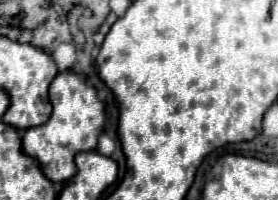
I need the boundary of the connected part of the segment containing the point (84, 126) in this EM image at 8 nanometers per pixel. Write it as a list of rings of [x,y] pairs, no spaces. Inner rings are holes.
[[[60,72],[50,84],[50,102],[54,106],[52,116],[46,124],[28,128],[22,136],[22,148],[28,156],[40,162],[42,172],[52,182],[66,182],[76,174],[74,156],[84,150],[94,150],[98,144],[98,136],[102,132],[106,120],[106,108],[98,100],[94,86],[86,84],[86,80],[72,72]]]

